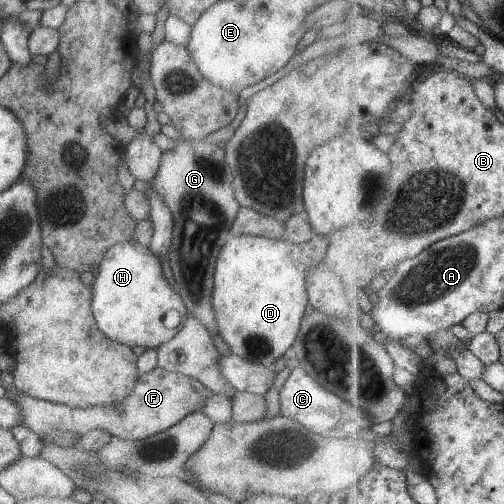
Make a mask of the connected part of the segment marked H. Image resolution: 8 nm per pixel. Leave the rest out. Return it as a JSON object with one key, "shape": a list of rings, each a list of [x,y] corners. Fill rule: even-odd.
{"shape":[[[133,240],[114,244],[105,251],[94,277],[91,314],[97,330],[109,340],[129,347],[156,349],[183,328],[186,306],[167,283],[157,256],[148,247]]]}

